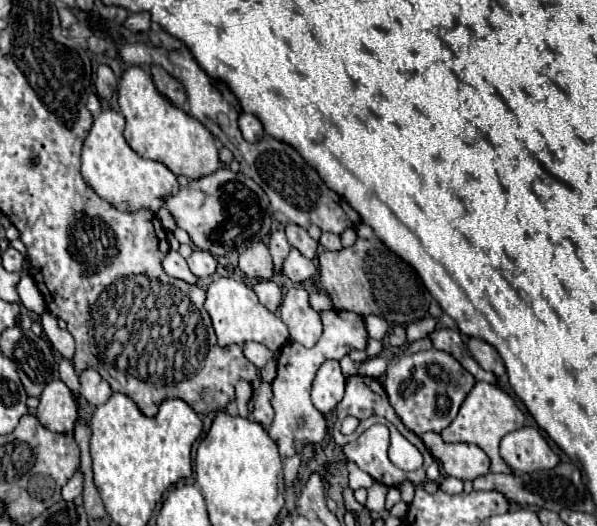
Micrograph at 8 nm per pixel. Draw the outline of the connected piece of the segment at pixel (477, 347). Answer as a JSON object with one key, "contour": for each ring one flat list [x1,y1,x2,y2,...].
{"contour":[[469,339,467,349,469,349,469,353,473,355,473,359,475,359,485,371,493,371,497,377,505,375,505,365,503,365,499,353,497,353,489,343,485,343,485,341,481,341,481,339]]}

